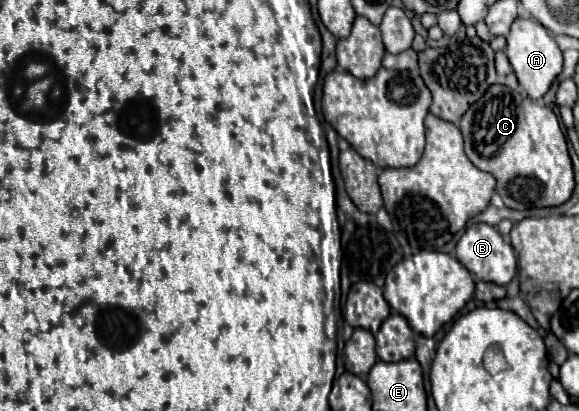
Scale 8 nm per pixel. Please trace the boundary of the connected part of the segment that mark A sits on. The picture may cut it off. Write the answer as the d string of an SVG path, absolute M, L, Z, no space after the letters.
M527 18L527 20L515 20L511 24L511 30L507 34L507 48L505 48L505 54L519 78L519 84L521 88L527 92L529 98L537 100L541 98L551 82L561 74L561 68L563 68L563 56L561 56L561 50L553 38L553 34L543 28L543 24L539 24L537 20L533 18Z

